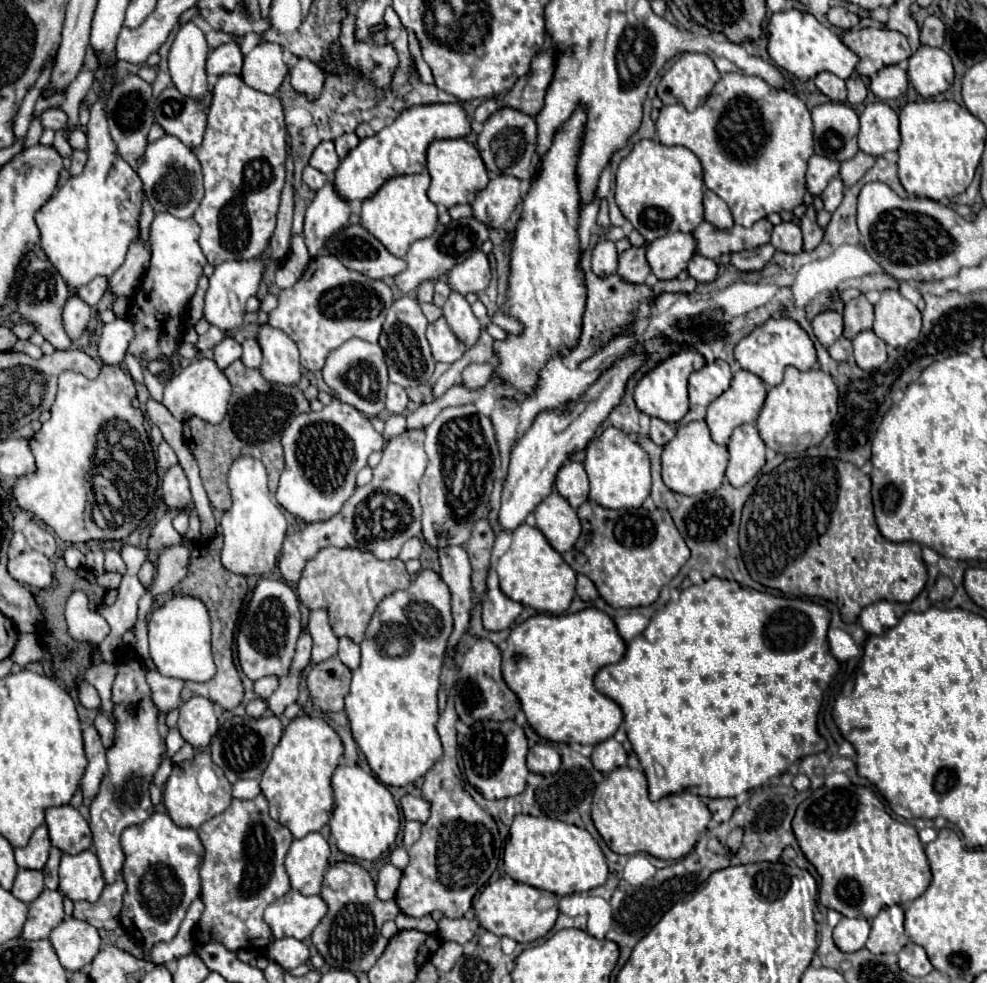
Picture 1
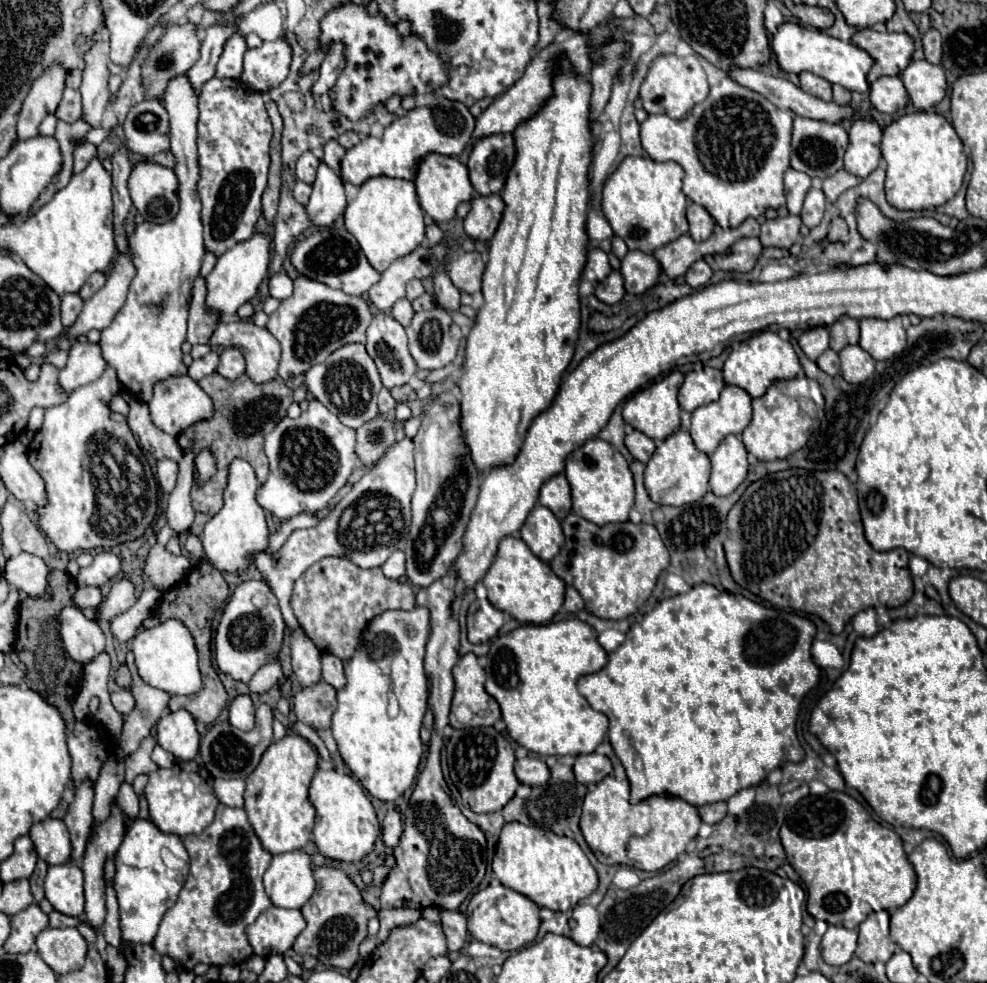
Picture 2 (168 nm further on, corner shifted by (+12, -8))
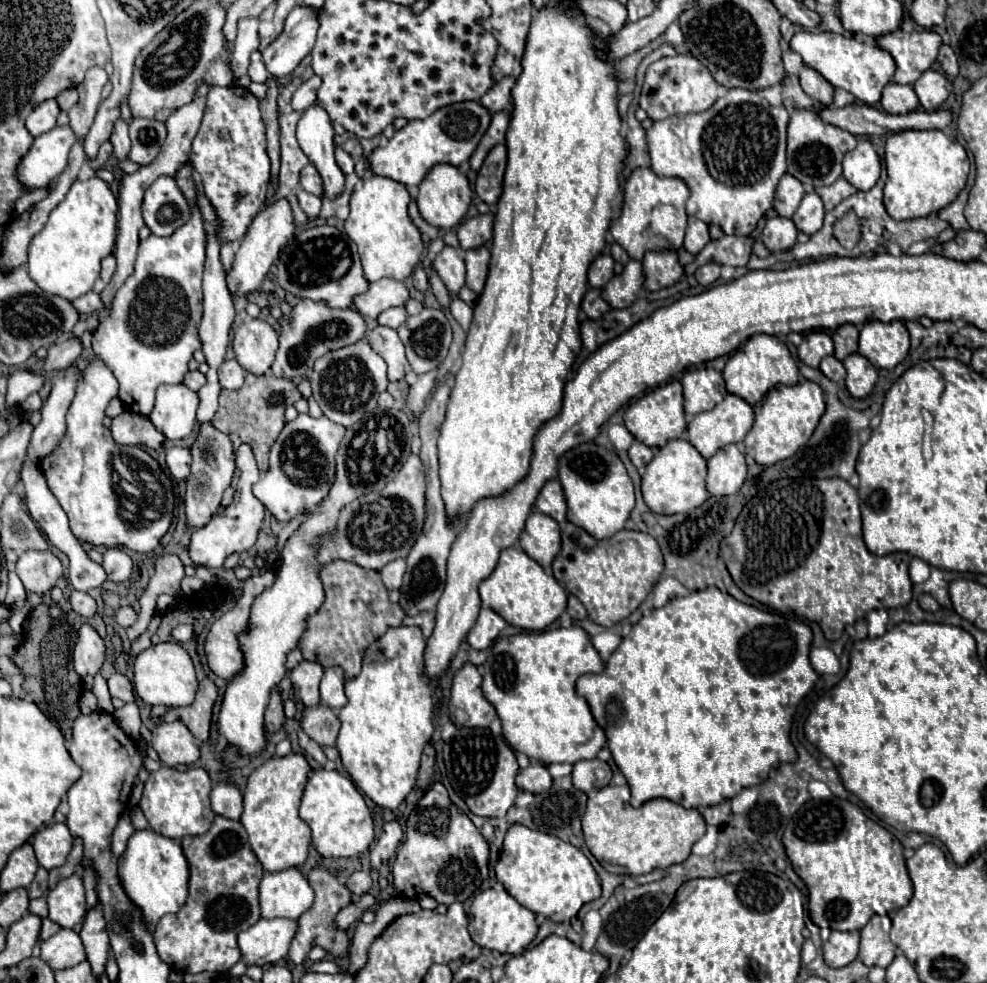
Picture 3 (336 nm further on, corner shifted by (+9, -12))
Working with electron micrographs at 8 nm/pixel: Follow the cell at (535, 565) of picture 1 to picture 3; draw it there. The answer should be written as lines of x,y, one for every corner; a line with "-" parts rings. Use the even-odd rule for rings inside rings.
517,546
501,552
493,574
479,584
479,596
485,608
495,608
503,620
523,630
545,630
567,606
567,592
559,582
553,576
547,576
543,568

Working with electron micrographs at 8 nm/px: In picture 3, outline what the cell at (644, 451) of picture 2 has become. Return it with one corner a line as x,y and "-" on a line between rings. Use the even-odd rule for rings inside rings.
635,440
635,442
631,444
631,448
629,448
629,458
631,458
631,462
637,466
637,470
643,472
645,466
649,464
649,460
653,458
653,450
651,450
649,446
641,444
639,440

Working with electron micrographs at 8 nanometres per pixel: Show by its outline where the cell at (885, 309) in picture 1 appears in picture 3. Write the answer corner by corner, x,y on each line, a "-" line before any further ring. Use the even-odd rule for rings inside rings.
871,320
863,324
859,334
859,354
871,360
875,368
891,370
909,352
909,332
901,320
879,322

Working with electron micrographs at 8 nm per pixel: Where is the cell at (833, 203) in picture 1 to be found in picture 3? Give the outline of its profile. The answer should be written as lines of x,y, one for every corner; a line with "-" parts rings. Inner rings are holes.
811,192
811,194
803,196
803,200
791,220
795,222
797,230
801,230
805,234
815,234
823,226
823,216
825,216
823,202
815,192

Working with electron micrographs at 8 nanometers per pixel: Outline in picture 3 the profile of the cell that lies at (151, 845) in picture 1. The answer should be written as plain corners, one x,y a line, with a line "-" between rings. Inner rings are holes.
147,828
137,830
129,838
127,850
119,858
119,878
127,896
143,910
143,918
149,926
149,932
155,932
155,924
159,922
161,916
169,912
179,912
179,908
185,904
189,864
183,856
179,842

